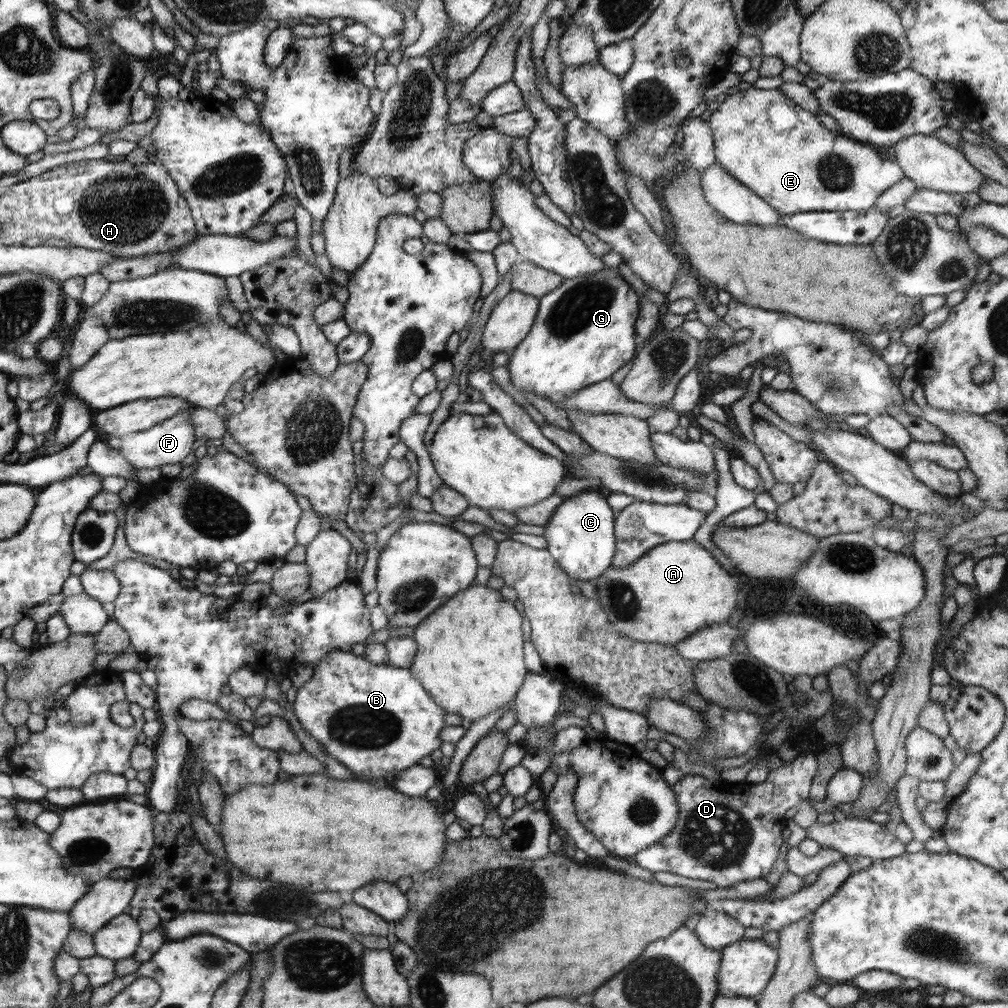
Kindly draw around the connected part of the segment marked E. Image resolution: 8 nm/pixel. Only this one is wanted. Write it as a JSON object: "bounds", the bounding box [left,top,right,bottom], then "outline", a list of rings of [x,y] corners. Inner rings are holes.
{"bounds":[709,87,904,215],"outline":[[[754,87],[740,90],[720,103],[709,123],[715,138],[715,157],[730,176],[750,188],[780,215],[800,212],[867,212],[875,208],[878,196],[896,185],[904,176],[902,167],[883,160],[877,148],[831,132],[809,110],[800,108],[781,90]]]}

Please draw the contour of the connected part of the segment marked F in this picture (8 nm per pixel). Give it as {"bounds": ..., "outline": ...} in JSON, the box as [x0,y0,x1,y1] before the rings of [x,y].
{"bounds":[106,405,198,468],"outline":[[[190,405],[182,409],[171,419],[158,423],[156,426],[142,432],[136,432],[124,438],[106,438],[108,444],[118,449],[122,458],[136,468],[160,468],[168,464],[179,464],[185,460],[192,450],[196,439],[195,428],[191,421],[191,414],[198,406]]]}

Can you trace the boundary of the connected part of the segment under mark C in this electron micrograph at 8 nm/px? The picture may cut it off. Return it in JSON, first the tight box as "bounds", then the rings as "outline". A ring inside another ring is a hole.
{"bounds":[543,488,616,582],"outline":[[[598,488],[584,489],[575,495],[568,496],[556,509],[548,524],[544,526],[543,536],[547,540],[548,552],[550,552],[555,562],[558,562],[569,579],[577,578],[578,580],[592,582],[592,580],[604,574],[611,567],[616,550],[615,515],[612,507],[607,503],[606,493],[600,494]]]}

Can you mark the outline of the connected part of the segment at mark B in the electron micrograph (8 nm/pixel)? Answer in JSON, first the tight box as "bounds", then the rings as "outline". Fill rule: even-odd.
{"bounds":[292,649,446,776],"outline":[[[334,649],[330,652],[316,667],[314,667],[314,674],[309,682],[304,686],[298,688],[298,694],[292,706],[295,716],[300,722],[306,734],[310,734],[318,743],[322,744],[326,749],[328,755],[332,755],[336,760],[339,760],[344,766],[348,767],[357,776],[396,776],[399,772],[405,771],[406,767],[418,765],[418,761],[423,756],[428,756],[436,748],[440,748],[442,741],[440,741],[440,730],[446,726],[444,716],[446,711],[430,697],[430,694],[423,688],[421,682],[412,674],[412,669],[397,668],[394,665],[370,665],[362,654],[355,652],[343,652],[342,650]]]}

